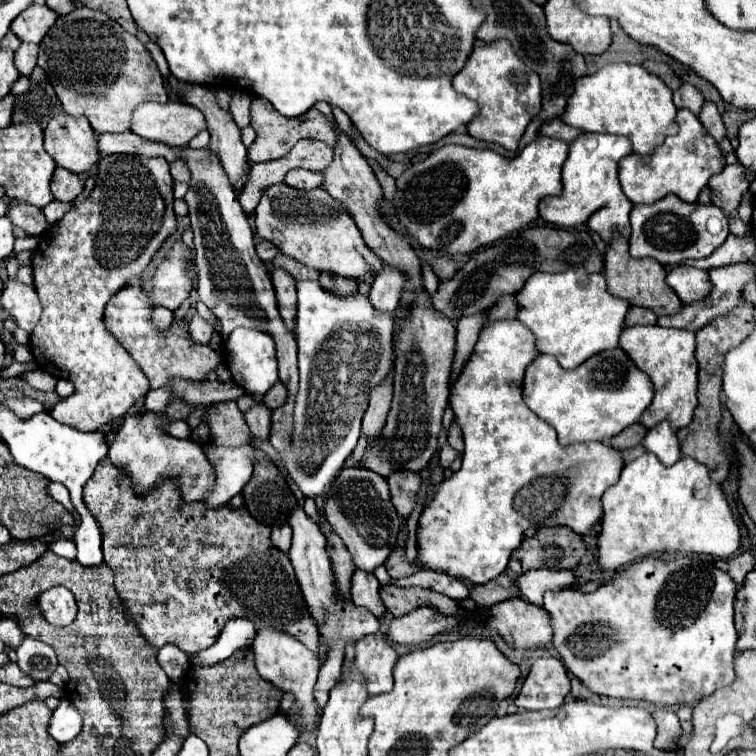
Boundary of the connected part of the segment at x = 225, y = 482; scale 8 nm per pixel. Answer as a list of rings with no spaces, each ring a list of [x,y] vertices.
[[[253,445],[237,449],[215,447],[215,451],[209,453],[207,457],[217,471],[217,483],[213,493],[207,499],[203,499],[203,503],[207,503],[209,507],[221,507],[227,505],[237,493],[241,493],[245,483],[251,479],[253,455],[255,455]]]

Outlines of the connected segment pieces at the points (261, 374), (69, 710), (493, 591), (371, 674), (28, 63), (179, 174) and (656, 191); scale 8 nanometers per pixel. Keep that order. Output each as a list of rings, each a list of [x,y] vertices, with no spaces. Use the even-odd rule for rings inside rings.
[[[247,327],[233,329],[225,341],[225,361],[233,381],[251,395],[265,395],[279,381],[275,341],[269,333],[261,333],[257,329],[247,329]]]
[[[61,699],[61,705],[53,711],[49,719],[49,735],[63,745],[67,741],[73,741],[81,733],[81,725],[83,725],[83,719],[79,711],[73,707],[73,703],[69,703],[67,699]]]
[[[501,573],[497,579],[485,583],[485,585],[473,585],[469,587],[469,599],[477,603],[477,607],[491,607],[495,603],[501,603],[505,599],[517,597],[517,587],[513,583],[513,577]]]
[[[381,631],[357,641],[355,665],[365,675],[369,695],[389,693],[393,689],[395,663],[397,663],[397,653]]]
[[[21,43],[21,47],[15,51],[15,67],[21,75],[29,77],[31,71],[37,65],[37,53],[39,53],[39,45],[35,43]]]
[[[185,161],[171,163],[171,175],[173,175],[175,181],[189,181],[189,177],[191,177],[189,169],[185,167]]]
[[[677,111],[675,121],[679,125],[679,131],[675,135],[667,135],[665,141],[653,149],[647,163],[635,153],[625,155],[619,161],[619,181],[623,193],[629,197],[633,205],[651,205],[669,193],[677,195],[685,203],[697,203],[699,191],[707,187],[709,177],[721,173],[721,169],[725,167],[725,159],[719,145],[703,129],[701,121],[691,111]]]

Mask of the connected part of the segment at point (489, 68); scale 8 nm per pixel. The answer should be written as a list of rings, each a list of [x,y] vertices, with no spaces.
[[[507,41],[475,47],[465,67],[453,77],[453,87],[479,105],[479,113],[467,123],[467,133],[475,139],[501,145],[507,151],[517,151],[525,127],[541,111],[539,75],[517,59]]]

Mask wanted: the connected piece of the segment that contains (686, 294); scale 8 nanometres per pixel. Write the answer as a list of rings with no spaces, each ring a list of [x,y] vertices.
[[[677,267],[667,273],[669,287],[679,295],[685,305],[695,301],[703,301],[711,295],[713,285],[709,281],[709,273],[695,267]]]

